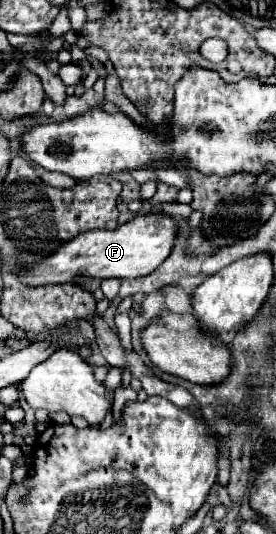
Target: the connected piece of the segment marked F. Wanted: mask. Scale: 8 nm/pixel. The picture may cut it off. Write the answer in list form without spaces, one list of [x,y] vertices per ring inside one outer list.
[[[138,213],[134,219],[116,227],[114,231],[90,231],[74,237],[54,251],[54,257],[44,259],[40,265],[24,273],[28,285],[48,285],[66,283],[76,275],[90,277],[118,277],[118,279],[138,279],[150,275],[168,259],[178,239],[178,223],[166,213]]]

